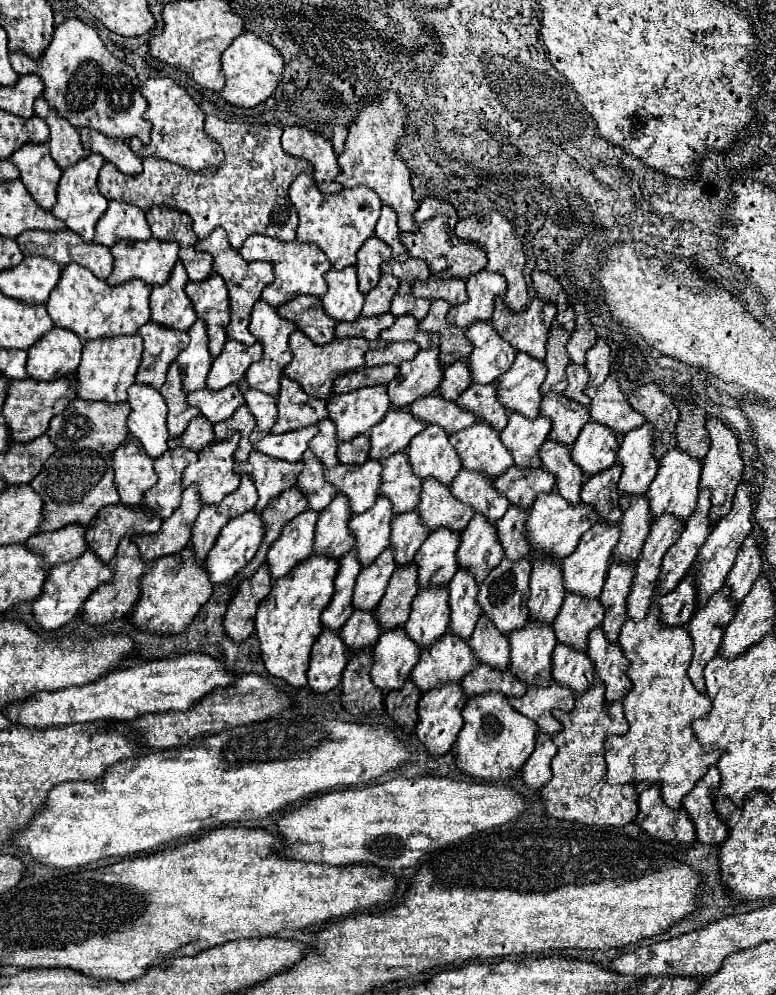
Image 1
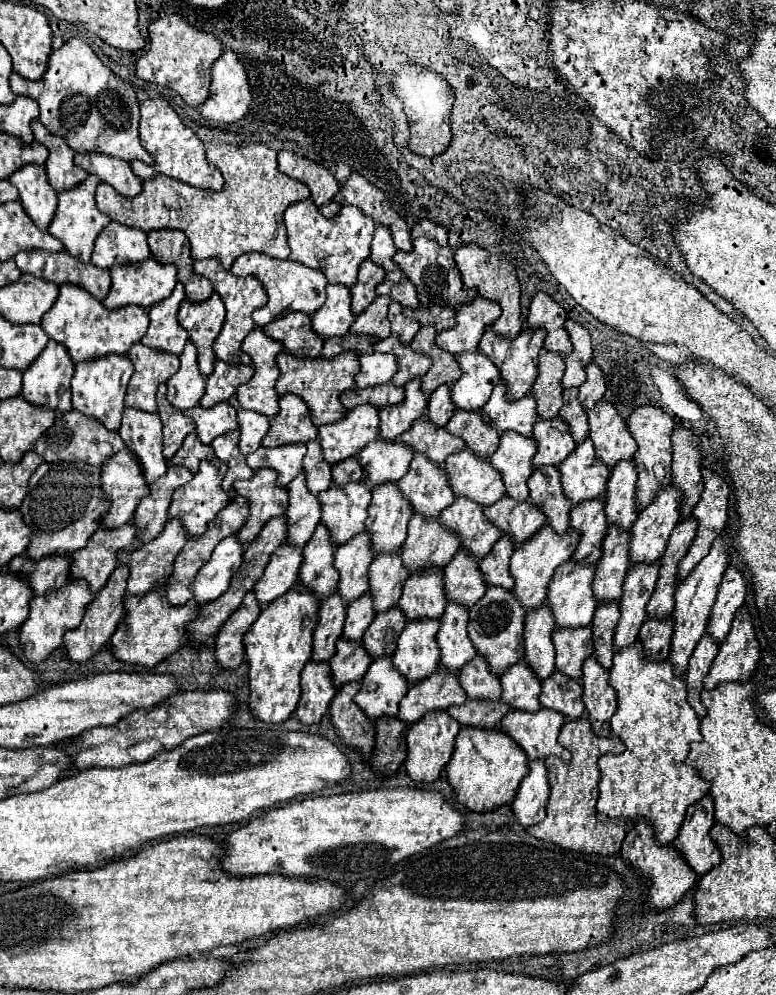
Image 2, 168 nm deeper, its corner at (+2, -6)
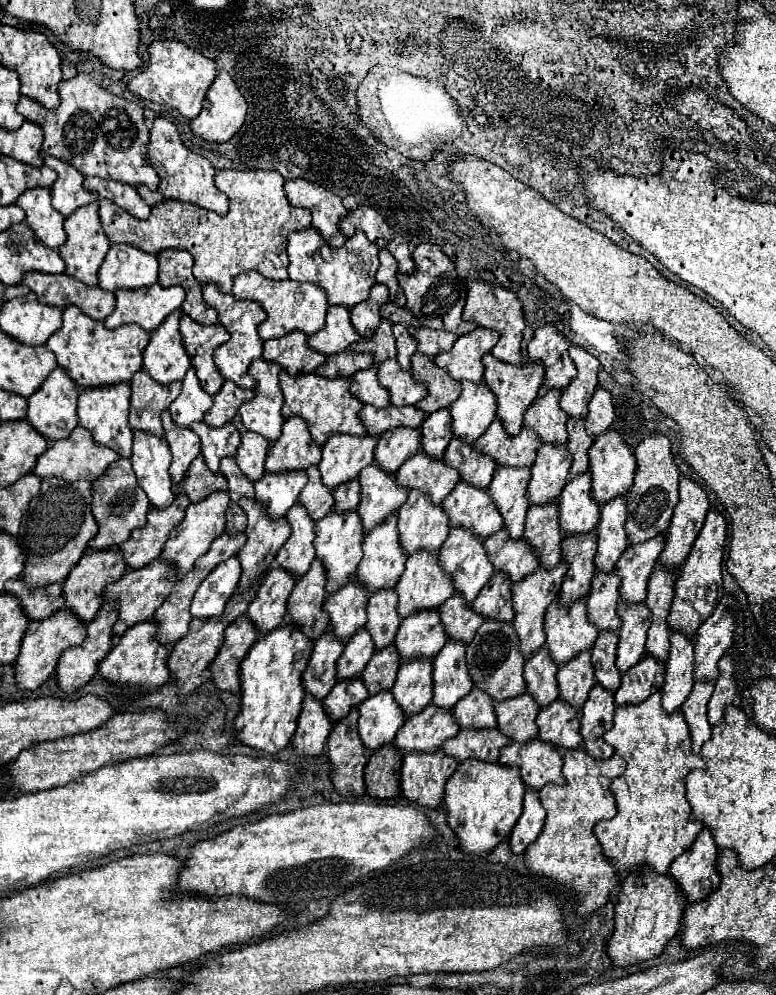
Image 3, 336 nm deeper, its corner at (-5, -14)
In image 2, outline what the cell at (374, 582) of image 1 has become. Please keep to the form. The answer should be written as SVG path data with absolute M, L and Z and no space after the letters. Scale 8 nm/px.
M364 594L362 598L354 600L346 608L346 622L344 622L342 636L360 642L372 620L374 620L374 610L370 610L370 598L366 598L366 594Z

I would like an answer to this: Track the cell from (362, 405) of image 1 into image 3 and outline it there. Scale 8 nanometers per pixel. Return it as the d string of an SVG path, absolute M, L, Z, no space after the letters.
M333 434L323 444L323 460L319 464L323 484L335 488L369 466L375 456L373 450L377 446L377 436L349 436L349 434Z

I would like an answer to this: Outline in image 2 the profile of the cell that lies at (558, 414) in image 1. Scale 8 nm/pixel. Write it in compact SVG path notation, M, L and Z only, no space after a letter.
M554 418L554 422L538 420L534 424L534 440L538 444L532 458L534 470L540 466L558 466L576 448L572 434L562 418Z

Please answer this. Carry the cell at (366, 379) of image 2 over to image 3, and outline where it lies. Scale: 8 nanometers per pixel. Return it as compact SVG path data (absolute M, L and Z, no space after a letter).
M367 368L353 374L351 394L363 404L373 404L377 408L389 406L389 392L381 386L381 382L377 382L377 368Z

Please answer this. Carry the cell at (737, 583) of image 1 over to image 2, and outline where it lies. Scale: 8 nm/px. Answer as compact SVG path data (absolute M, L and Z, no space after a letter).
M730 566L718 586L718 594L716 594L714 606L710 610L708 626L706 626L706 634L716 644L722 644L722 640L730 632L730 624L734 620L736 610L744 604L744 596L746 596L744 576L738 568Z

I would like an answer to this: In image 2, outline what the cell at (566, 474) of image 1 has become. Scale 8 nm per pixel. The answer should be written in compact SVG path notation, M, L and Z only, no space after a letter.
M538 468L528 480L528 488L530 488L532 504L544 512L546 522L552 526L552 530L556 534L566 534L570 522L568 514L572 510L572 504L562 494L558 470Z

